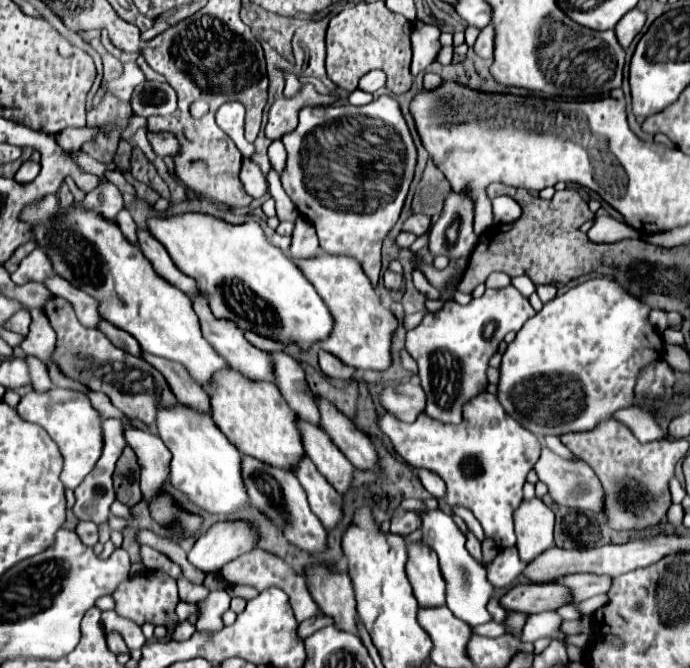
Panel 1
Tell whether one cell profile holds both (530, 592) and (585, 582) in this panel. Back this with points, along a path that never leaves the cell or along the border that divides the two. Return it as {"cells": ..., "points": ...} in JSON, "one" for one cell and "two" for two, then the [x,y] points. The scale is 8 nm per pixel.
{"cells":"two","points":[[561,583],[562,585],[569,587],[569,590],[572,590],[575,599],[574,603]]}

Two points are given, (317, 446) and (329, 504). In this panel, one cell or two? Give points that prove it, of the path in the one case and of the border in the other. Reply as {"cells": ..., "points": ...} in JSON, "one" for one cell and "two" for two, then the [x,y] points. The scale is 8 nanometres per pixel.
{"cells":"two","points":[[305,456],[312,460],[316,469],[341,494]]}

